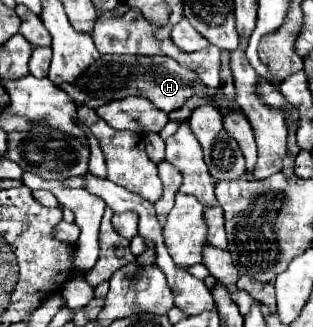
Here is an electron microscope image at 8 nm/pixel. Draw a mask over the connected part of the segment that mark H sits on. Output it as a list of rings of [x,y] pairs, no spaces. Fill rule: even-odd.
[[[101,56],[93,66],[89,66],[89,70],[79,76],[77,84],[63,84],[61,90],[65,90],[77,106],[87,104],[89,108],[99,108],[111,100],[119,100],[125,96],[143,96],[147,100],[151,100],[159,110],[163,112],[173,112],[177,108],[181,108],[191,96],[195,96],[197,92],[193,90],[193,82],[199,82],[197,72],[183,68],[181,64],[177,64],[173,58],[165,58],[165,56]]]

